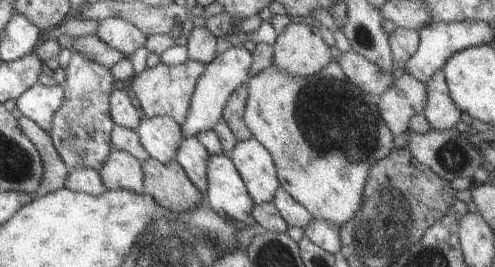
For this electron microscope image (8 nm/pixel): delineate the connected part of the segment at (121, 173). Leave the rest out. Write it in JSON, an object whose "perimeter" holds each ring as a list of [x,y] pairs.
{"perimeter":[[[111,148],[98,169],[103,189],[126,189],[144,194],[144,177],[141,164],[129,153]]]}

